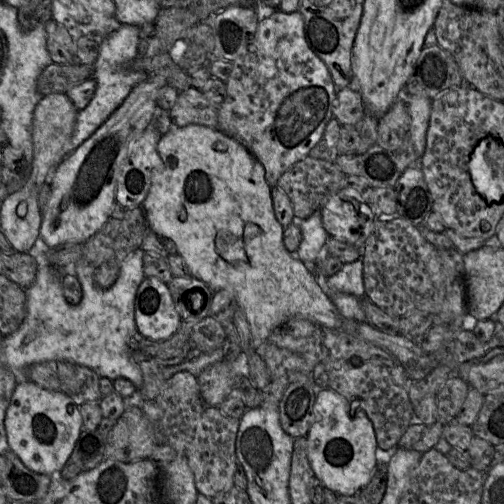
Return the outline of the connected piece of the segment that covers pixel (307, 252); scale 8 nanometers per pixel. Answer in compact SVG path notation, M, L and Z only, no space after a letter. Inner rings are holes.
M320 210L315 211L306 219L296 221L301 230L302 238L296 252L290 254L295 254L296 257L303 263L315 263L319 257L320 251L324 248L327 240L330 238L329 234L323 227Z

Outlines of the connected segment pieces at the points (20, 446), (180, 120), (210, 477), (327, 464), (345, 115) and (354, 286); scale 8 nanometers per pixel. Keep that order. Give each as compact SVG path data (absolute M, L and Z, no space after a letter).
M31 380L18 382L5 415L9 448L31 470L50 475L59 472L83 430L78 406L63 391L41 388Z
M190 87L179 93L169 115L174 127L197 124L218 128L218 107L208 101L200 89Z
M206 407L197 423L184 456L192 470L198 493L209 498L235 487L236 437L240 419L225 416L218 407Z
M325 387L318 389L314 405L313 423L306 436L310 466L316 479L338 496L352 496L370 481L378 465L378 446L374 426L362 409L357 409L343 396Z
M346 87L337 90L333 106L333 117L341 125L358 126L366 116L366 109L361 94Z
M361 259L344 264L341 269L326 278L330 289L330 296L333 293L345 293L363 298L365 295L363 282L363 262Z

